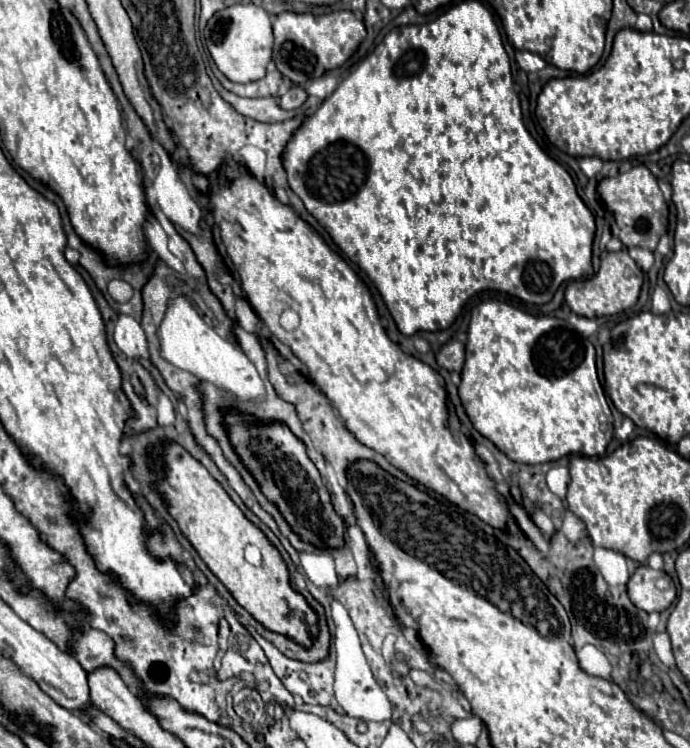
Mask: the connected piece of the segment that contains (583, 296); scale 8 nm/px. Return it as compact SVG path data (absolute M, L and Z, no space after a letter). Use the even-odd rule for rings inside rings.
M627 248L616 252L604 252L602 264L597 273L590 280L582 284L572 282L565 290L565 302L572 312L588 318L612 316L618 314L630 306L636 304L640 288L644 282L643 271L636 266L636 262L630 257Z

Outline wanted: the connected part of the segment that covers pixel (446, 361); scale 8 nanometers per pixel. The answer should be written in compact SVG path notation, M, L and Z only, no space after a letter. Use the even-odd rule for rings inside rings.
M450 340L436 352L436 362L440 368L446 368L448 372L460 372L464 366L464 344L458 340Z

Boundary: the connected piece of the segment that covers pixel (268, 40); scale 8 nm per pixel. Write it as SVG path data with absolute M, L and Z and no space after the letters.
M234 4L216 12L204 30L206 46L218 70L232 82L254 82L266 74L266 66L272 58L272 24L270 16L262 6L254 4Z

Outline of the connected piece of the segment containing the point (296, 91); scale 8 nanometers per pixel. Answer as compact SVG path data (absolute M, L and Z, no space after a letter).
M292 86L286 94L280 96L280 106L282 106L284 110L296 110L296 108L300 108L300 106L304 104L306 96L308 96L308 94L306 94L300 86Z

